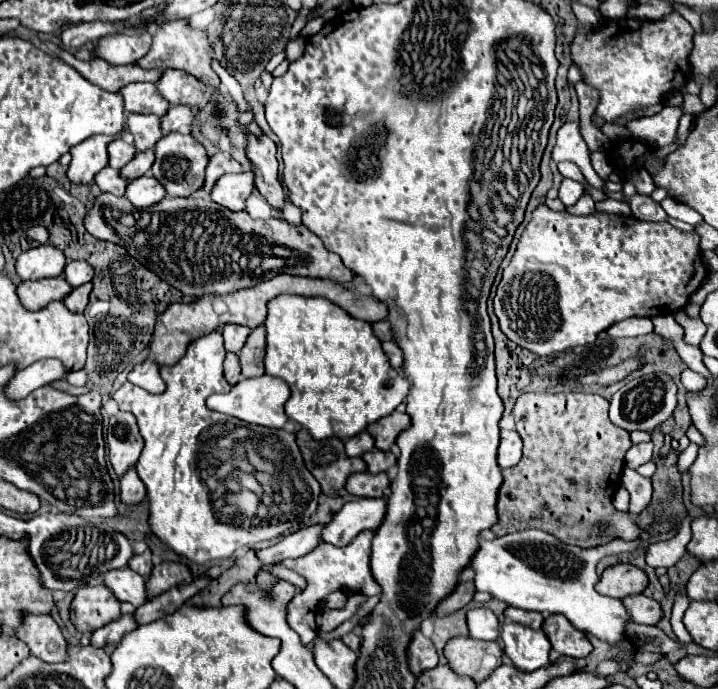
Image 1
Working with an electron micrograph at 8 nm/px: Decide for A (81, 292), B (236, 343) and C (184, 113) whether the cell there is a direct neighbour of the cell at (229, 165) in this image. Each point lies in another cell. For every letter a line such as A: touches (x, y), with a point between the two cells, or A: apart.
A: apart
B: apart
C: apart

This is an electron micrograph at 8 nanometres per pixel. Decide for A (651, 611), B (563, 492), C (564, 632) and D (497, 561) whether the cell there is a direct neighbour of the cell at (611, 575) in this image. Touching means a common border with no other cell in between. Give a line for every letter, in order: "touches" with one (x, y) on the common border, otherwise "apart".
A: touches (632, 594)
B: apart
C: apart
D: touches (605, 594)

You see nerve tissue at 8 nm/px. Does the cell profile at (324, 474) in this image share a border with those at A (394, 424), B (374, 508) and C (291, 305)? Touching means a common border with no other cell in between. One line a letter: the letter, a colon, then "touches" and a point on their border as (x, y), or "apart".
A: apart
B: apart
C: touches (322, 438)

